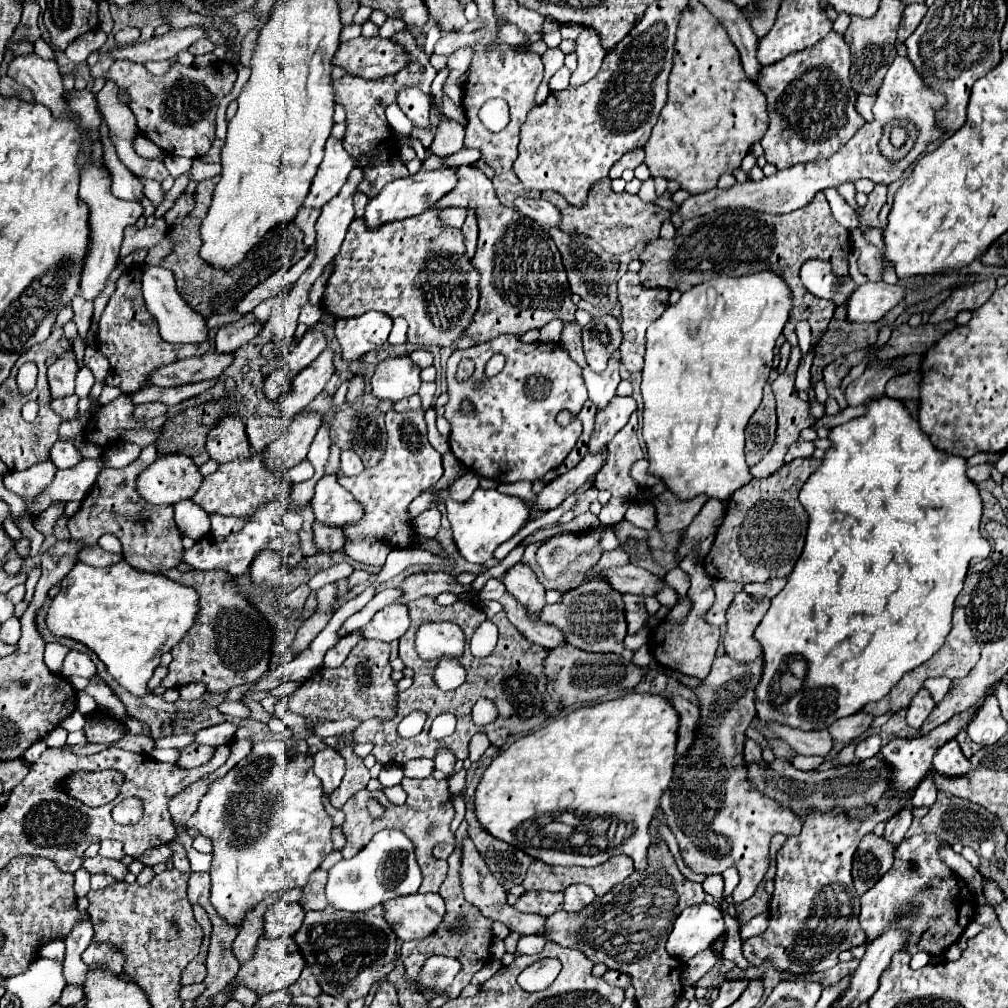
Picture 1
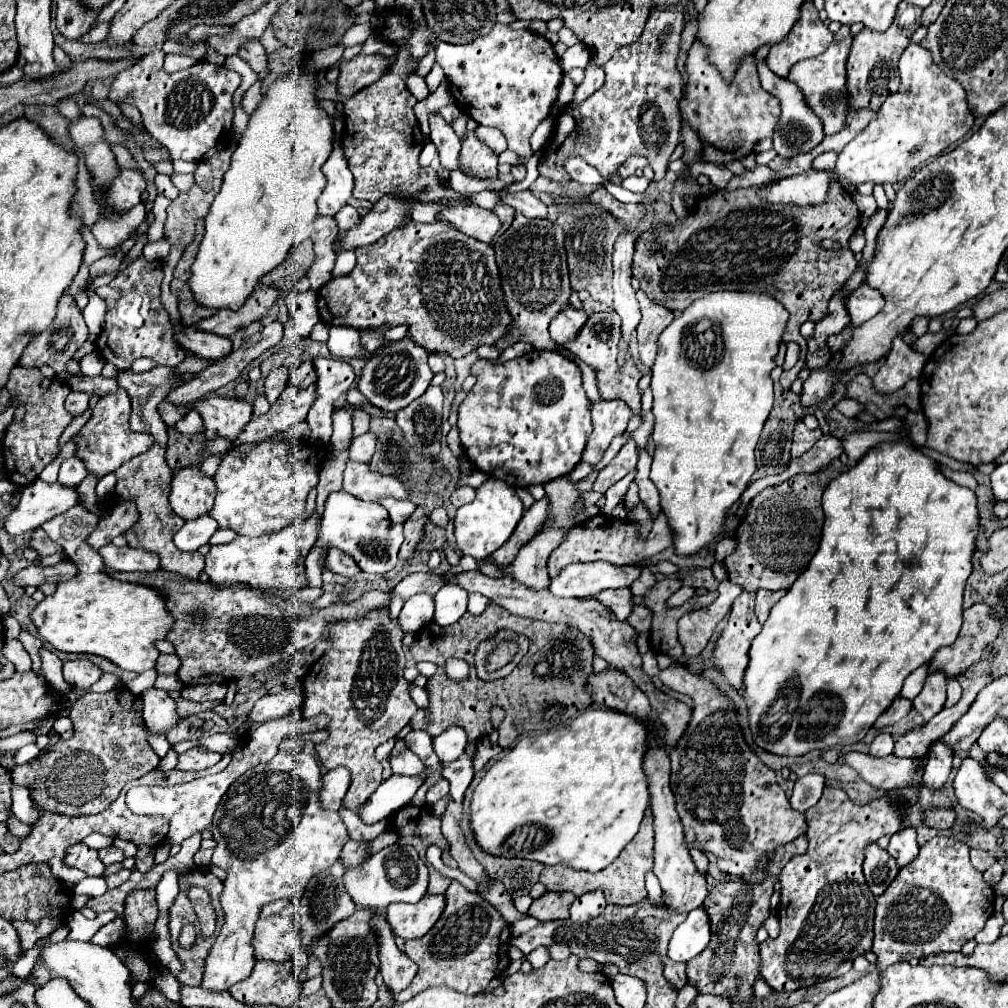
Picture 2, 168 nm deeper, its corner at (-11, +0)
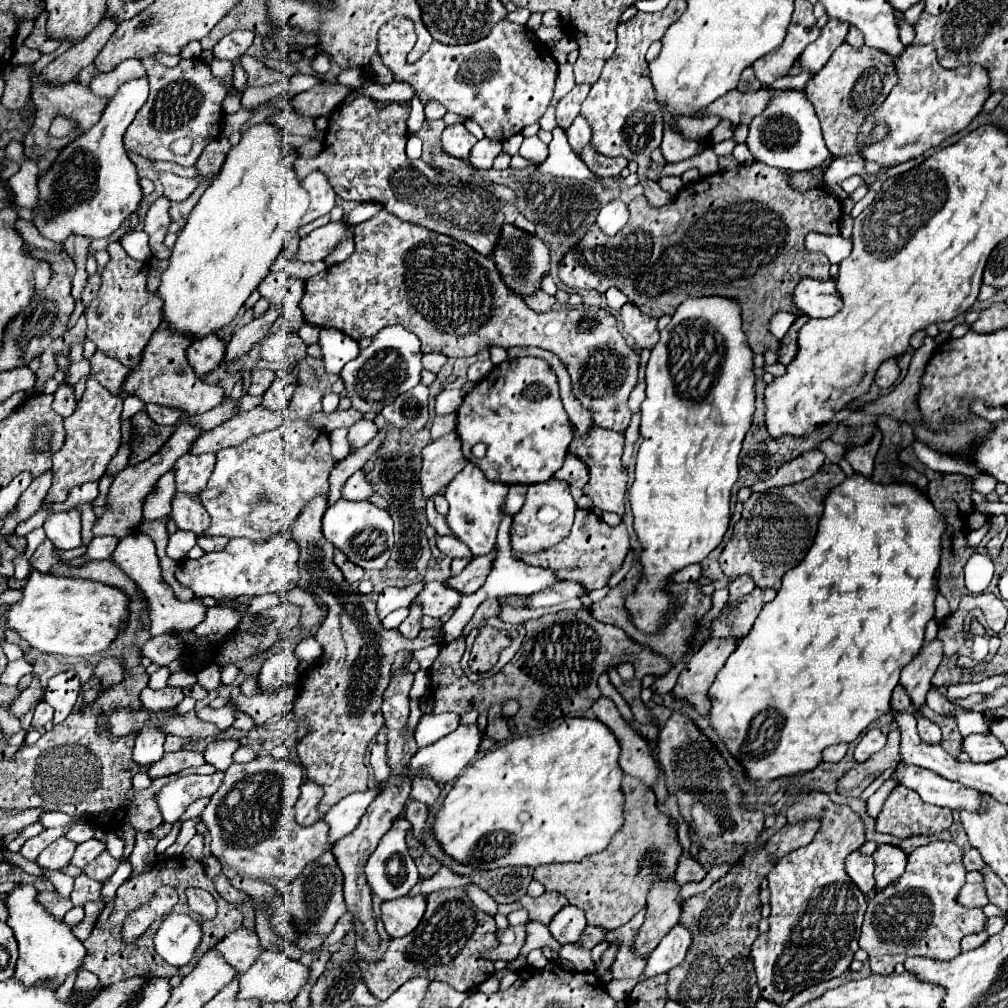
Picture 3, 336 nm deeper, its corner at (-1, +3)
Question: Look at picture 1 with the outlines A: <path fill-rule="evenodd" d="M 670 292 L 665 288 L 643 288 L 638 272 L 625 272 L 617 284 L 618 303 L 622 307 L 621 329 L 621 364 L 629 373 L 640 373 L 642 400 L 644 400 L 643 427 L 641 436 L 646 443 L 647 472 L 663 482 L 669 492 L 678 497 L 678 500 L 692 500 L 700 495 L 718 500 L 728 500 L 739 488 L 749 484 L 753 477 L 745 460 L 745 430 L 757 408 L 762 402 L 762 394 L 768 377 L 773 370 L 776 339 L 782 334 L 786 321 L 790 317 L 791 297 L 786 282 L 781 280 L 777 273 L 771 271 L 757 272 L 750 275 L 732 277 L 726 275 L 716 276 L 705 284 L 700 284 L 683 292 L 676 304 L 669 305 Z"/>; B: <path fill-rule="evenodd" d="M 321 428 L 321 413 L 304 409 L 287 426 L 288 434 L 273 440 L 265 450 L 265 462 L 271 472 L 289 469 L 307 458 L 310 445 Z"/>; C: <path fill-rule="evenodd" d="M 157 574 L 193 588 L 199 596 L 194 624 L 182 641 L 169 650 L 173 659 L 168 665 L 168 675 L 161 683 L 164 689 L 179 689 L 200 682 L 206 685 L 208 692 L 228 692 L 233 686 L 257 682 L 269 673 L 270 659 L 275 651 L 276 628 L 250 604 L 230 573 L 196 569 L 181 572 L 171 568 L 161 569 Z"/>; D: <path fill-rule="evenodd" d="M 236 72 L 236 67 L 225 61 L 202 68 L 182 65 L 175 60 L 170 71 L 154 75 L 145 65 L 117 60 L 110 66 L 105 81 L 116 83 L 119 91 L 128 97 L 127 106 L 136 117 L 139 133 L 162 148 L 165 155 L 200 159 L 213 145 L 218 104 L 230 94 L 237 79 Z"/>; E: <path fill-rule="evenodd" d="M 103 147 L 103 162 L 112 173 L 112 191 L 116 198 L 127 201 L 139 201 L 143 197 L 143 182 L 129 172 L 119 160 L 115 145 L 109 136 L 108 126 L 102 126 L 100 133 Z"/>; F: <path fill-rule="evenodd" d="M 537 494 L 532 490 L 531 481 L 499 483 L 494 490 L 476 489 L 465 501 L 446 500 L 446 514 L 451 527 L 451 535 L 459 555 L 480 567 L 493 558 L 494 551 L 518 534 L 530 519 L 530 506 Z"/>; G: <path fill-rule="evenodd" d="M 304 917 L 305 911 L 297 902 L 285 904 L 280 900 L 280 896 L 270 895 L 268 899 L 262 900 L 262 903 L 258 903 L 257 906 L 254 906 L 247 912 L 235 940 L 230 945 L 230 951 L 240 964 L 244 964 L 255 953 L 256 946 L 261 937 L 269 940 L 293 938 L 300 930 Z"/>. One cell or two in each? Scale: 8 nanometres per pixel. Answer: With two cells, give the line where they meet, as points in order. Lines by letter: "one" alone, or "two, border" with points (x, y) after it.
A: two, border (669, 305), (645, 330), (644, 362), (640, 373)
B: one
C: one
D: one
E: one
F: two, border (495, 489), (502, 493), (513, 494), (530, 505)
G: two, border (280, 900), (273, 903), (263, 914), (262, 936)

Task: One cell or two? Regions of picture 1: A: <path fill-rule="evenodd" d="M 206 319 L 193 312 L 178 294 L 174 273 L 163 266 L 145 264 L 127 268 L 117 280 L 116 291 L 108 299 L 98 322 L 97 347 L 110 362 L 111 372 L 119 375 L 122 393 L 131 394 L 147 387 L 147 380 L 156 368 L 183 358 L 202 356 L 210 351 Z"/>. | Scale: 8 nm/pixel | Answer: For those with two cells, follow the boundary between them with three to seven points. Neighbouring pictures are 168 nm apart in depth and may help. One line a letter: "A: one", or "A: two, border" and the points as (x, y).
A: two, border (143, 266), (142, 298), (146, 310), (157, 324), (158, 334), (172, 343), (206, 341)

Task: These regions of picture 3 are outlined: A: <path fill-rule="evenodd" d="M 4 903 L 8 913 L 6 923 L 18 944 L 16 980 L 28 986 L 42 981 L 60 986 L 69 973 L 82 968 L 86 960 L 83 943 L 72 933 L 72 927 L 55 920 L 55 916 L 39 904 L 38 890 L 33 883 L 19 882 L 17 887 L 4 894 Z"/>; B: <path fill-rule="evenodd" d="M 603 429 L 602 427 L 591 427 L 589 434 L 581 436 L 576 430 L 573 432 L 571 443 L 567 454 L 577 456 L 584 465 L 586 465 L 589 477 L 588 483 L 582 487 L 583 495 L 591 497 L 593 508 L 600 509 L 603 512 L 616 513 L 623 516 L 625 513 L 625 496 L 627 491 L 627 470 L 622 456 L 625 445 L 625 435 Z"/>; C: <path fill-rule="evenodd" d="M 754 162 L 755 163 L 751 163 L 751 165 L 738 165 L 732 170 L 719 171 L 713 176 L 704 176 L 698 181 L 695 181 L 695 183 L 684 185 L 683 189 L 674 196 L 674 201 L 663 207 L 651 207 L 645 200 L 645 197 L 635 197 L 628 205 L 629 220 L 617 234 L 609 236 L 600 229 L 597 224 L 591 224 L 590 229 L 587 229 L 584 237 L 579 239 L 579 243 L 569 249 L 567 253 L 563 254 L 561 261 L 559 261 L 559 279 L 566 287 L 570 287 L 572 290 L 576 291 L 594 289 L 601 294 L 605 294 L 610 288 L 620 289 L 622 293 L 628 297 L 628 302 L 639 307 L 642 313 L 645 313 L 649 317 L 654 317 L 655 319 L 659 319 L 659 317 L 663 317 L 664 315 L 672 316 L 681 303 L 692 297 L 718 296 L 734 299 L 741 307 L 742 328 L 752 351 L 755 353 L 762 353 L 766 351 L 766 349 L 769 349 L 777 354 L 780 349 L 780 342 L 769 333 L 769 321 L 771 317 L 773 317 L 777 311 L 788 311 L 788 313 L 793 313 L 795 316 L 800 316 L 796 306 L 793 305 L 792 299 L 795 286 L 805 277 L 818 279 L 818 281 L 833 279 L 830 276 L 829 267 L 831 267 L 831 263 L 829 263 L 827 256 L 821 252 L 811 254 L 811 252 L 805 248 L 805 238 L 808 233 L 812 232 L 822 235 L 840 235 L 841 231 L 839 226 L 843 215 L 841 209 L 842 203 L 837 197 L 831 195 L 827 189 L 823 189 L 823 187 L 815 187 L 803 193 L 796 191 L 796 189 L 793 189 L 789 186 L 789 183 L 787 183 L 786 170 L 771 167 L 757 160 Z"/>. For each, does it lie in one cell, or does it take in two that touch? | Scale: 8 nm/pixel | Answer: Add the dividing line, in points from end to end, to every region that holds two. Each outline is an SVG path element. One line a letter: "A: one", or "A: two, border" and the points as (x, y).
A: one
B: one
C: one

